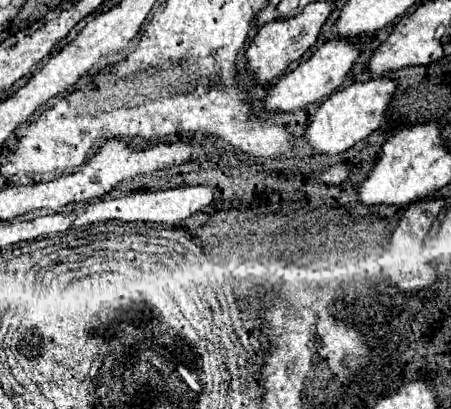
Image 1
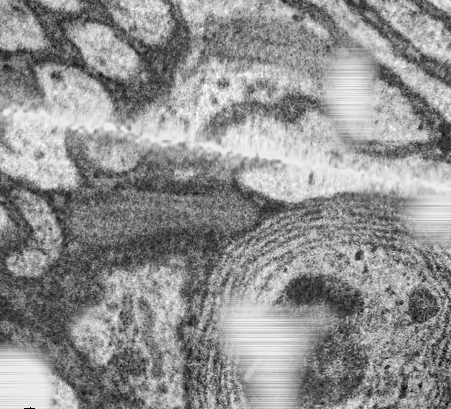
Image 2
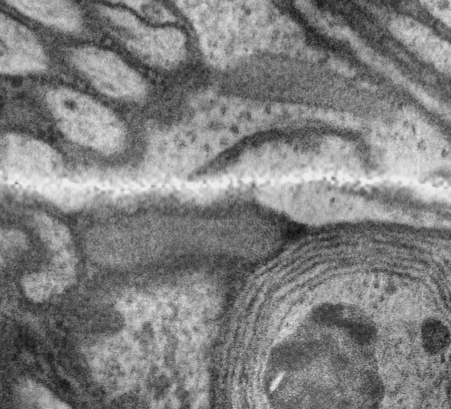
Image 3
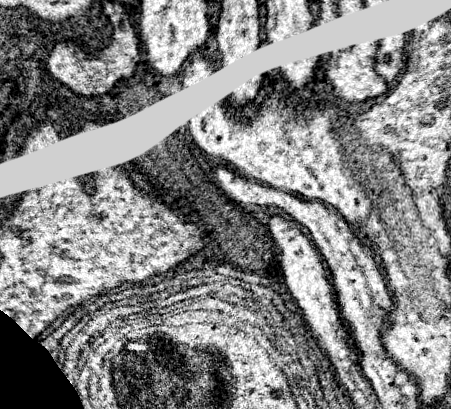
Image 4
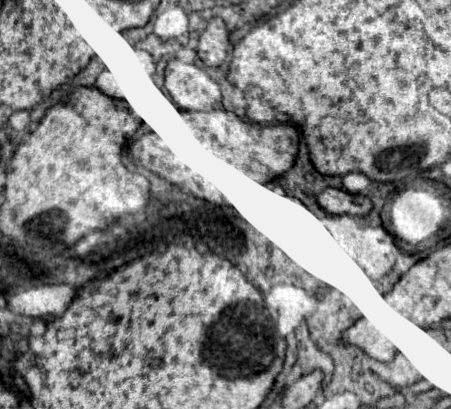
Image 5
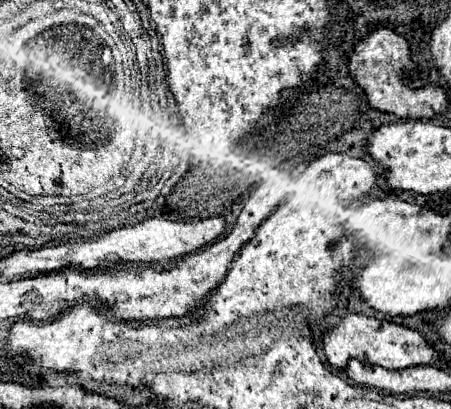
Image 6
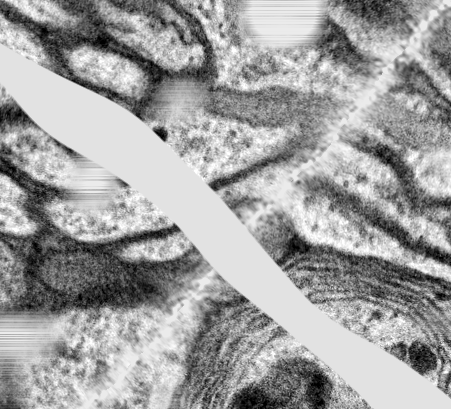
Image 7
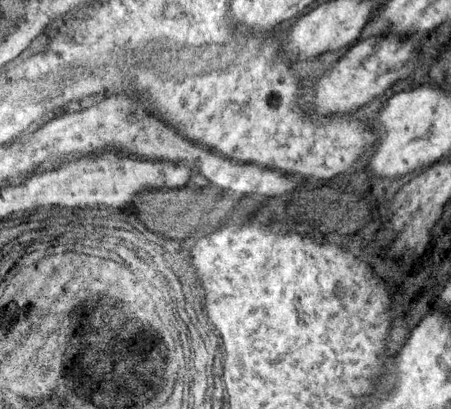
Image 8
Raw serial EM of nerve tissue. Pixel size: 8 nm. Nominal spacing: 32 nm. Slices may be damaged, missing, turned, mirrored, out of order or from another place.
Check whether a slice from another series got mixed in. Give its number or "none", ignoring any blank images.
5

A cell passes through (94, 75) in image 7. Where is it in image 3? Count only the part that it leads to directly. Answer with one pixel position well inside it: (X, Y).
(112, 77)

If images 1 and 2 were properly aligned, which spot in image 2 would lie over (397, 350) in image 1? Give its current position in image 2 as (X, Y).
(50, 331)

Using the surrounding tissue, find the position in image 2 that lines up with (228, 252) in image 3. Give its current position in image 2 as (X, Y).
(206, 225)

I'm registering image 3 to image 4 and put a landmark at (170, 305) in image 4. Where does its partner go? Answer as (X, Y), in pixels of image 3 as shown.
(257, 326)

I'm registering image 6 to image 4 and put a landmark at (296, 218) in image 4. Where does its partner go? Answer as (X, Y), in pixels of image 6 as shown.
(212, 247)

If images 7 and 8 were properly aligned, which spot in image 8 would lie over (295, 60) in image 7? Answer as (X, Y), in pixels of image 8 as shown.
(143, 3)

